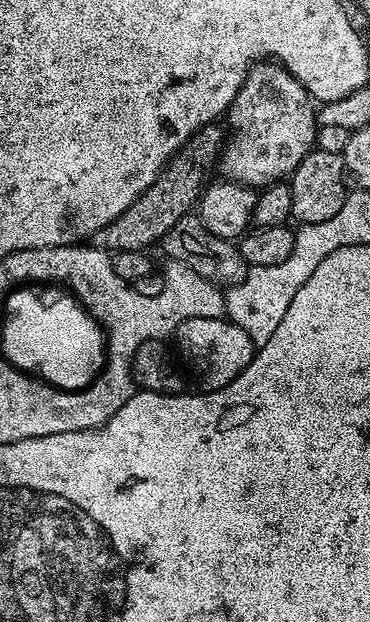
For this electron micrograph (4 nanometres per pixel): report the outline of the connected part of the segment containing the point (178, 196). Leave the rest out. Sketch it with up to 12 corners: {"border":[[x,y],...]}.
{"border":[[201,128],[156,182],[94,232],[93,247],[146,250],[197,205],[224,140]]}

